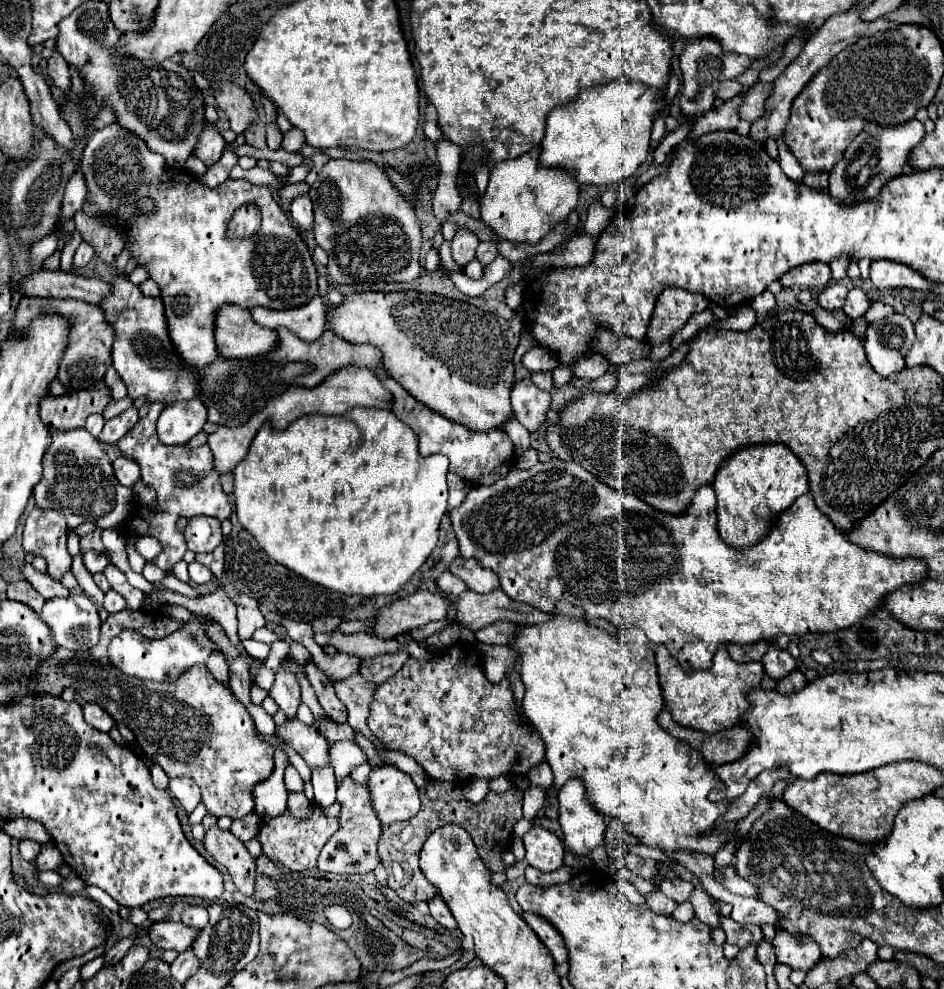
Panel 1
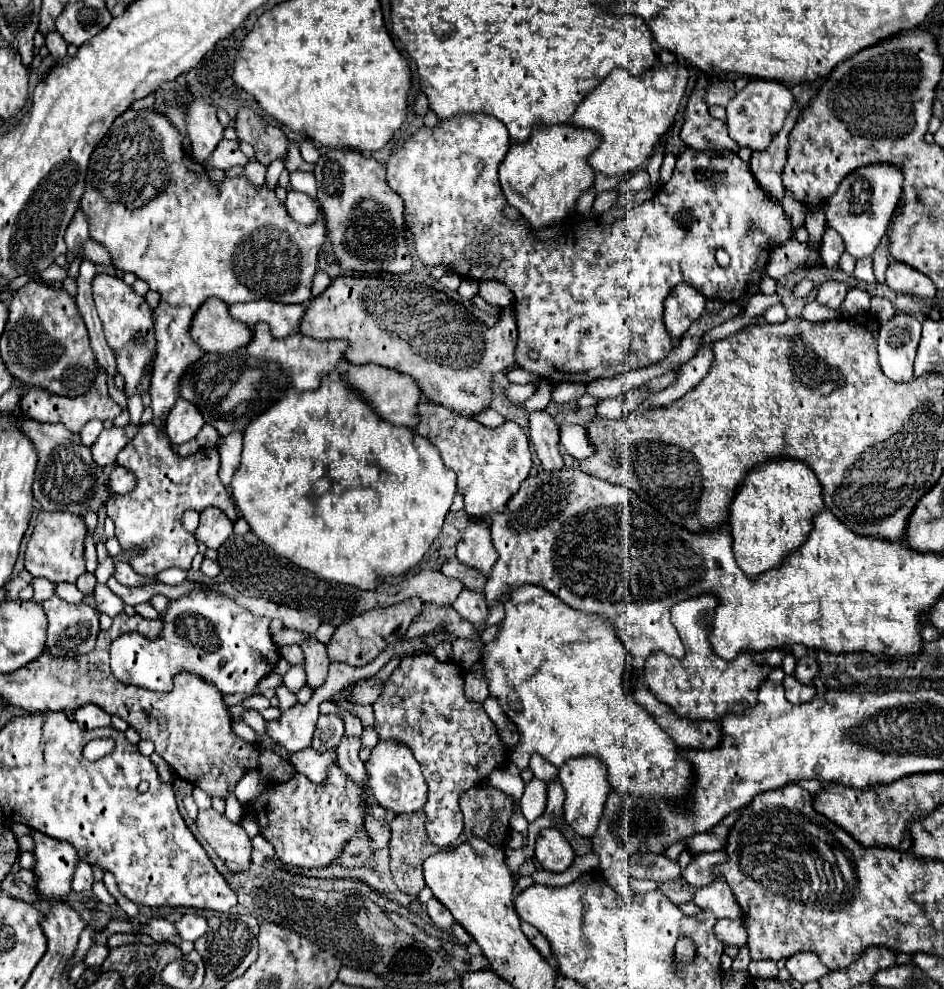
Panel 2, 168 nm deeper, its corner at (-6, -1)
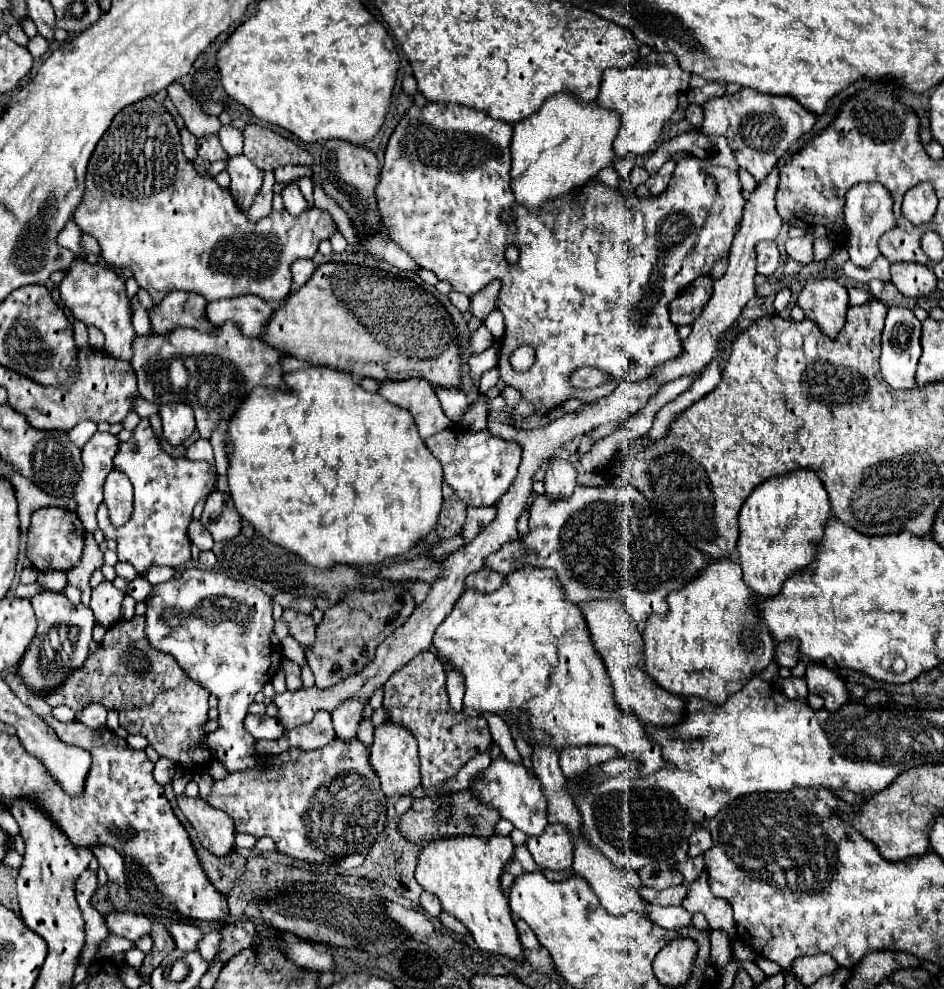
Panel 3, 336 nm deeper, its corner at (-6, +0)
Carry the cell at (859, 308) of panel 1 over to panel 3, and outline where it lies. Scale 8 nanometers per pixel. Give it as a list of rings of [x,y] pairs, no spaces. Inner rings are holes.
[[[850,287],[848,295],[850,295],[850,305],[864,305],[870,299],[870,293],[860,287]]]

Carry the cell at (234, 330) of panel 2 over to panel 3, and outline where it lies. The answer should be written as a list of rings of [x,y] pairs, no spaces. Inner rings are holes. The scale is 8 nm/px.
[[[172,291],[168,293],[162,303],[156,303],[152,309],[148,309],[150,327],[154,333],[174,329],[174,327],[192,327],[210,331],[214,325],[206,321],[206,299],[198,297],[196,293],[188,291]]]

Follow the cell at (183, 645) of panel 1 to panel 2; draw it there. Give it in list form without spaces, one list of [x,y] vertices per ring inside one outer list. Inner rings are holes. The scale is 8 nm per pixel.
[[[198,590],[172,600],[162,620],[164,630],[156,640],[138,632],[128,632],[112,642],[110,668],[120,682],[170,692],[176,674],[192,672],[216,684],[222,694],[248,694],[278,662],[278,652],[268,630],[270,620],[250,614],[218,592]]]

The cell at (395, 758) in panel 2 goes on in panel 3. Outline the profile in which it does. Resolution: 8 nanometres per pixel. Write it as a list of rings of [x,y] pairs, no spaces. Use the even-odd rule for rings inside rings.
[[[386,721],[374,731],[374,743],[370,747],[370,763],[382,781],[382,789],[384,789],[386,797],[390,797],[394,793],[408,795],[420,785],[418,745],[416,745],[414,735],[404,725]]]

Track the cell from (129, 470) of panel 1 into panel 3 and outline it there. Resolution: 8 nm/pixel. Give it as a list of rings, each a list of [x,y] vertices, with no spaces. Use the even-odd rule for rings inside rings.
[[[116,469],[110,471],[104,485],[104,503],[108,505],[110,523],[114,527],[124,525],[134,511],[134,493],[128,477],[122,477]]]

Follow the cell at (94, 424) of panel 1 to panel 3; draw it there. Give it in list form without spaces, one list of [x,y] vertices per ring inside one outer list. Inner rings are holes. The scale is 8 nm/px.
[[[82,421],[82,423],[78,423],[74,429],[68,431],[68,437],[72,439],[74,445],[82,447],[82,445],[88,441],[88,437],[94,435],[94,433],[96,433],[96,423],[92,423],[92,421]]]

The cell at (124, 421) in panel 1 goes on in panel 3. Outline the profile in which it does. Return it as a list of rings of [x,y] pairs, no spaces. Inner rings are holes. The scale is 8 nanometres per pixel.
[[[96,431],[82,447],[82,469],[72,499],[76,501],[76,513],[86,531],[98,529],[94,513],[102,503],[102,485],[112,471],[112,459],[118,443],[116,435]]]

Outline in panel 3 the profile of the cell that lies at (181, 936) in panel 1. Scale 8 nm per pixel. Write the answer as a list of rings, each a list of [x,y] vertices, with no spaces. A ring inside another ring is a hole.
[[[114,911],[106,915],[106,925],[110,935],[120,935],[130,941],[138,941],[142,935],[150,931],[152,921],[144,915],[136,915],[130,911]]]

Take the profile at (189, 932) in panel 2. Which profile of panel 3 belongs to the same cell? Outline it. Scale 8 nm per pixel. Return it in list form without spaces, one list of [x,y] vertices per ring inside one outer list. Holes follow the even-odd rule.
[[[172,923],[170,933],[174,937],[176,949],[180,951],[196,951],[198,943],[204,937],[202,929],[194,929],[194,925],[178,925],[178,923]]]

